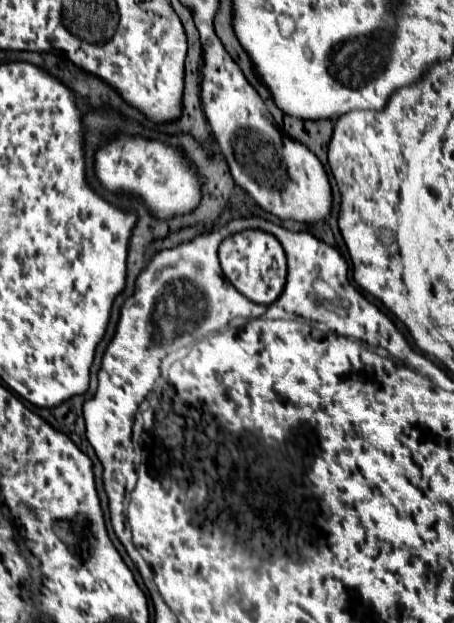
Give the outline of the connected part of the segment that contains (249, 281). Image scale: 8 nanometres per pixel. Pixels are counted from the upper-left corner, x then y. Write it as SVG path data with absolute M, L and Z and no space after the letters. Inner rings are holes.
M243 230L227 236L219 246L219 262L227 280L255 304L269 306L283 292L287 276L285 252L279 240L263 230Z

